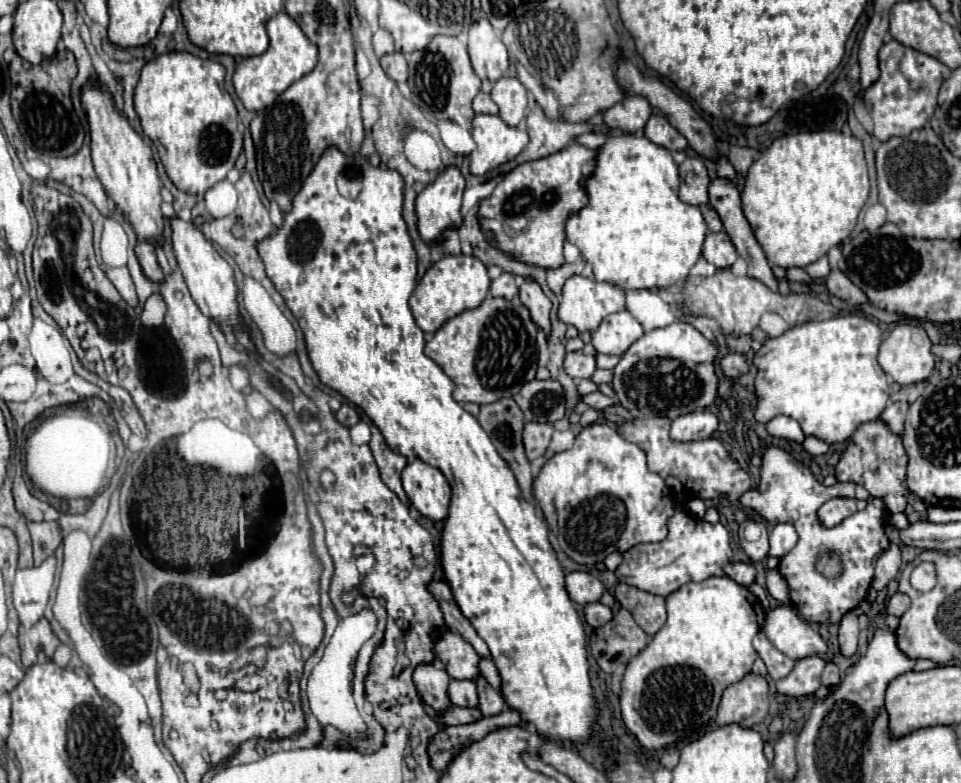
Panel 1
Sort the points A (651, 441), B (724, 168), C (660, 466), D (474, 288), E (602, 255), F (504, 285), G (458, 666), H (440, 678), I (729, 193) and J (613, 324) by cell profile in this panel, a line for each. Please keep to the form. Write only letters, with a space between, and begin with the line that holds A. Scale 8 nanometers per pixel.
A C
B
D
E
F
G
H
I
J

